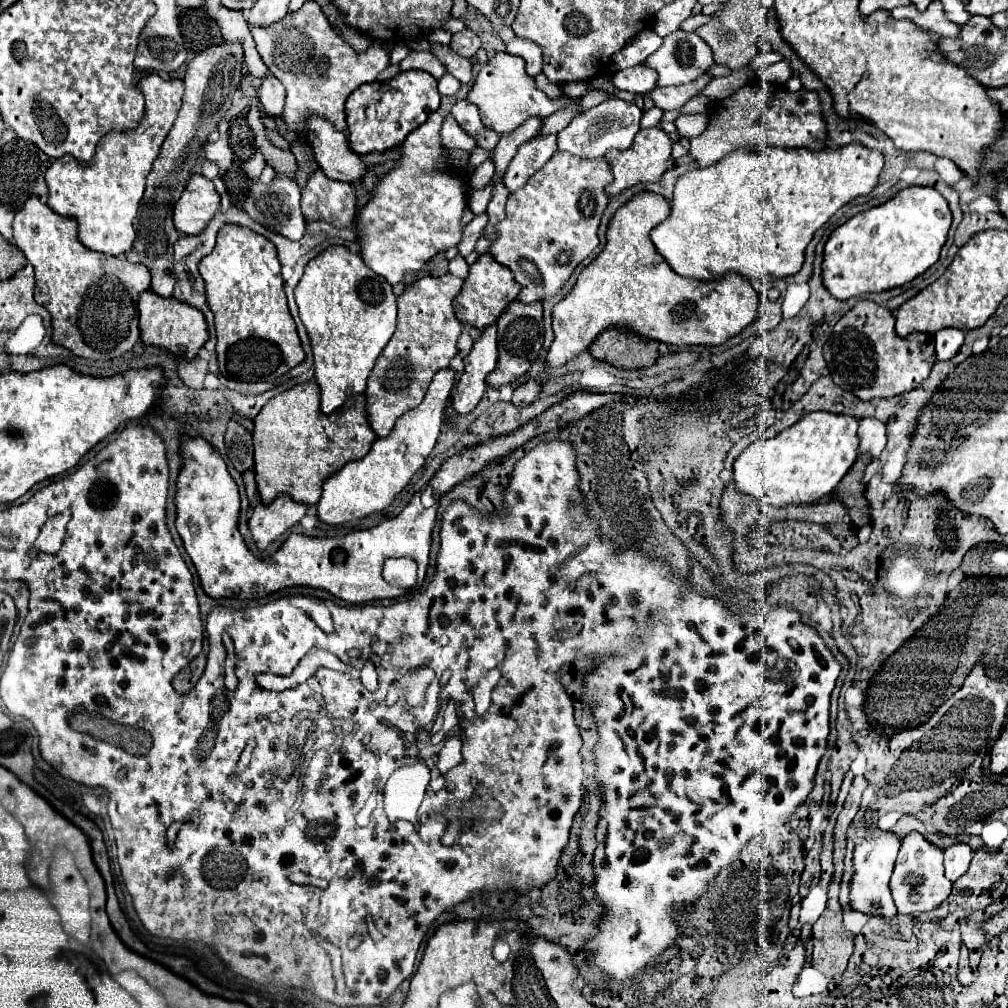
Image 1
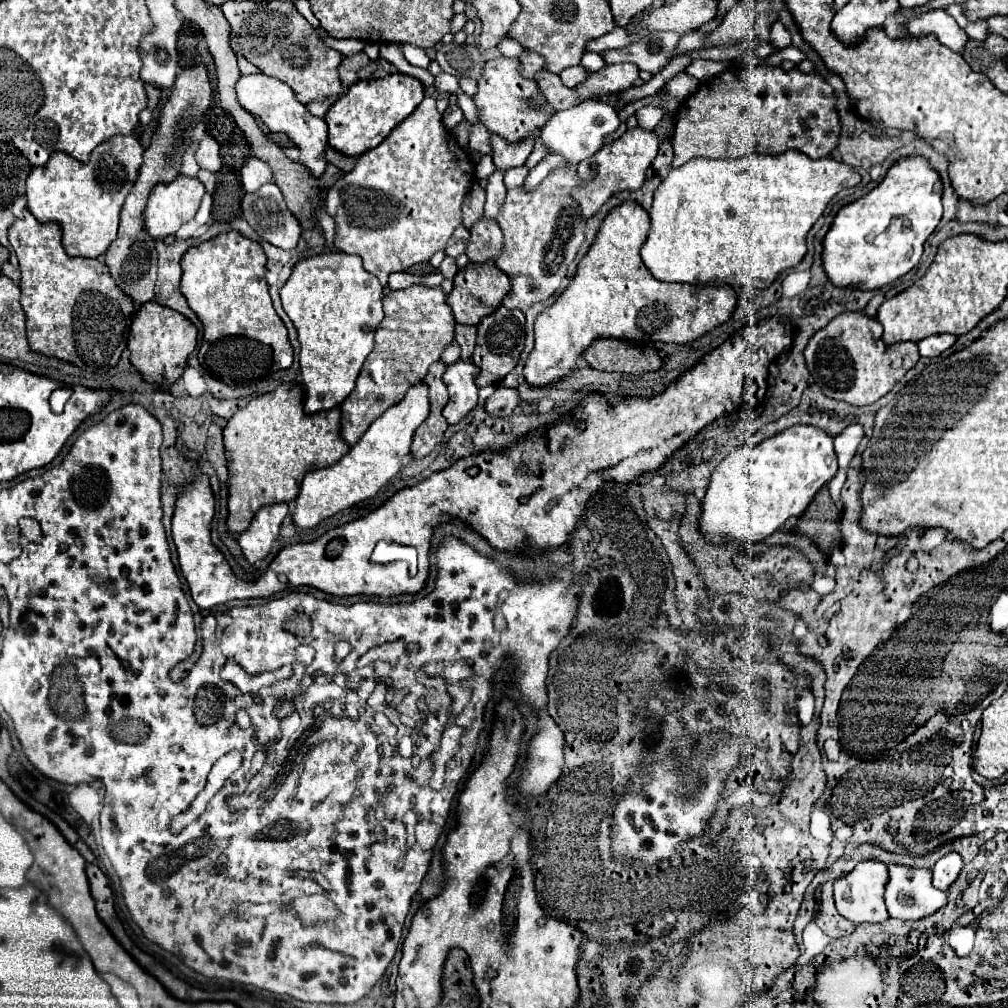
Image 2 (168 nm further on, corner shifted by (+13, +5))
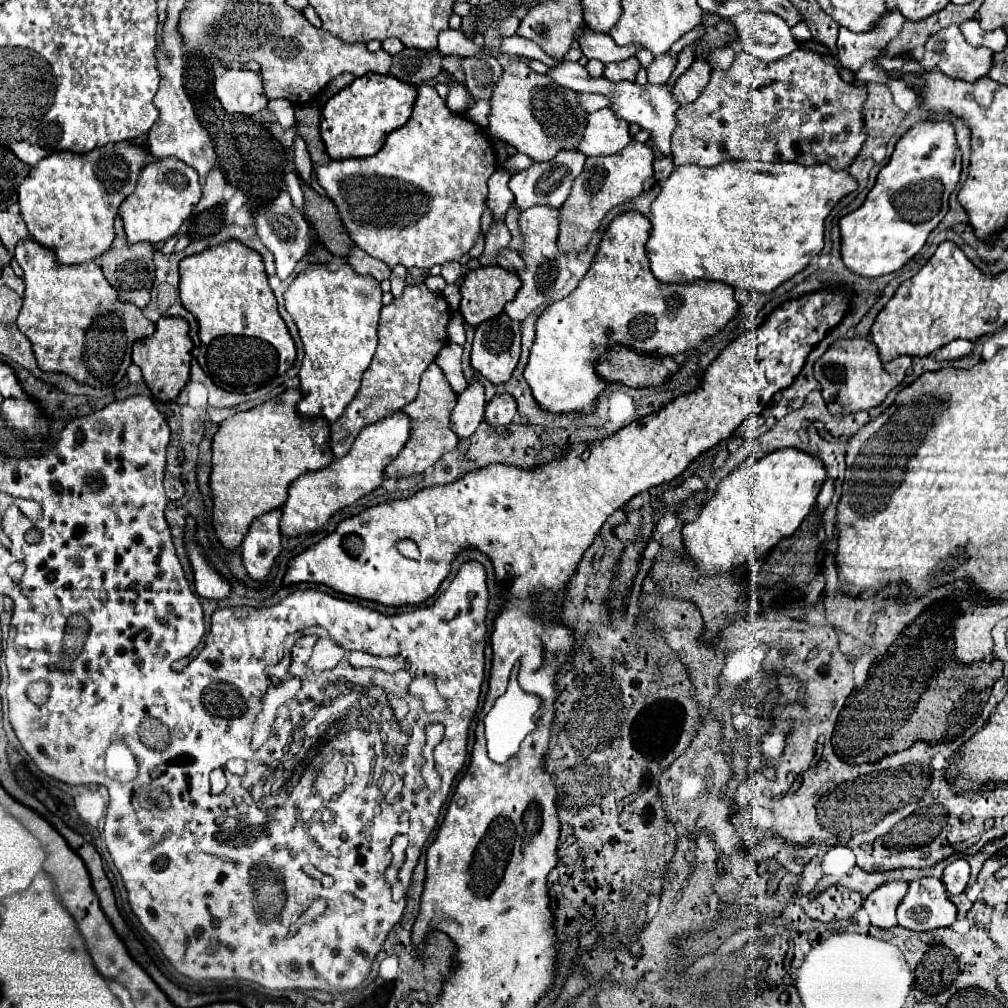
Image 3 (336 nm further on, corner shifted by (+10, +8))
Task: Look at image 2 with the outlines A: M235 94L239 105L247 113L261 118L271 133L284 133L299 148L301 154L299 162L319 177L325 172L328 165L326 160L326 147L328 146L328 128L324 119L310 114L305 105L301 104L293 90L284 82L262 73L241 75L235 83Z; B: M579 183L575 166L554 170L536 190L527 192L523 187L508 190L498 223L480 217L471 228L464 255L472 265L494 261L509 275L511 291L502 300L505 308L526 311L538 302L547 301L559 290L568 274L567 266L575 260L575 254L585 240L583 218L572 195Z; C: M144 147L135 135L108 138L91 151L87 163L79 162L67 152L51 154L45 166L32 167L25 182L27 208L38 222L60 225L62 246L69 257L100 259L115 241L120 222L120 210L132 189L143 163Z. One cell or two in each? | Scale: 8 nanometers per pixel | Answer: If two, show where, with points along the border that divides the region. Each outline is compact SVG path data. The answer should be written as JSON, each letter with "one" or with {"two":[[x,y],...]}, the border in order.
{"A":"one","B":{"two":[[498,223],[503,241],[502,250],[494,261]]},"C":"one"}

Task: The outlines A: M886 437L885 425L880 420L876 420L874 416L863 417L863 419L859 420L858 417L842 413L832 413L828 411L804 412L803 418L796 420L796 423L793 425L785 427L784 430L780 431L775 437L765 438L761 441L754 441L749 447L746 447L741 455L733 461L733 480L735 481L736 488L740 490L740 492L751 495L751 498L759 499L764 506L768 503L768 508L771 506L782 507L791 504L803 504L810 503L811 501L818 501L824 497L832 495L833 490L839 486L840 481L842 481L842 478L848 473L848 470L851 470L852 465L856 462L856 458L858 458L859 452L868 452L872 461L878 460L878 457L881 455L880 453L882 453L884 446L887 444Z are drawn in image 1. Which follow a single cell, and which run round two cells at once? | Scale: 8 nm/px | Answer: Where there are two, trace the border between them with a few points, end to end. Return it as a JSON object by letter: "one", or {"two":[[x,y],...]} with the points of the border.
{"A":{"two":[[860,420],[858,424],[859,451]]}}

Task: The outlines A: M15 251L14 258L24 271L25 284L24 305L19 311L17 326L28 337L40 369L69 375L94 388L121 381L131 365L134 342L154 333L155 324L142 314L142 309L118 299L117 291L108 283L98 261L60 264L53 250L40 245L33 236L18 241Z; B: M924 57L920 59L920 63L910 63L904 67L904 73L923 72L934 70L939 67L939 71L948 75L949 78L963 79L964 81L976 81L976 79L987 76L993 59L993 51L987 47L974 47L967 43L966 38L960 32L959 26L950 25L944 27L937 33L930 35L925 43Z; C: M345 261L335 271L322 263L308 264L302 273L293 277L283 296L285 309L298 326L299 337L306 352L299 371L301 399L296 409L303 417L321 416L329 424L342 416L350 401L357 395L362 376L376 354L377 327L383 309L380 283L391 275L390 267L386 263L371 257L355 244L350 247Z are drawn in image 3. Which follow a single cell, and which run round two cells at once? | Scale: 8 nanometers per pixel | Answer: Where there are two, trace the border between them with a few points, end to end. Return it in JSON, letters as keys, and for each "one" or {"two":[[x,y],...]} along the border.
{"A":"one","B":"one","C":{"two":[[345,262],[357,272],[371,274],[380,281]]}}

